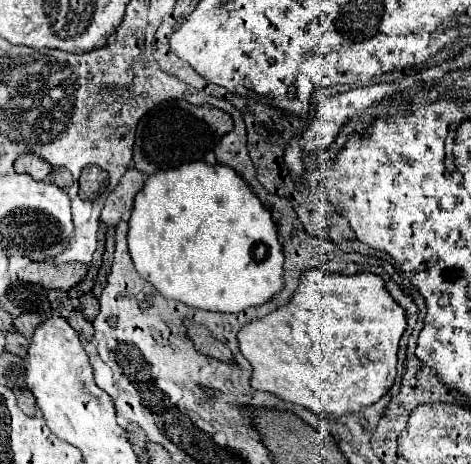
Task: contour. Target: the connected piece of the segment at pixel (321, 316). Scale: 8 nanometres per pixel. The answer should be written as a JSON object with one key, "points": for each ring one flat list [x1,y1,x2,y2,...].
{"points":[[311,269,301,275,301,283,291,297,291,303,245,325,237,339,241,353,253,367,253,389,269,391,275,397,311,409,317,415,341,417,377,403,391,389,397,377,397,349,405,327,405,309,389,295,385,281,379,275,357,273,349,277]]}

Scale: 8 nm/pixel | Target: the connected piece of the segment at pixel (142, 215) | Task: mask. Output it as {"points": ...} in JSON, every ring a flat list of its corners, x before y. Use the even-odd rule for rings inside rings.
{"points":[[195,161,151,175,135,197,127,241,137,273,163,297,181,301,187,307,239,313,247,307,263,305,283,289,285,257,277,239,277,225,251,187,225,165,213,167]]}

